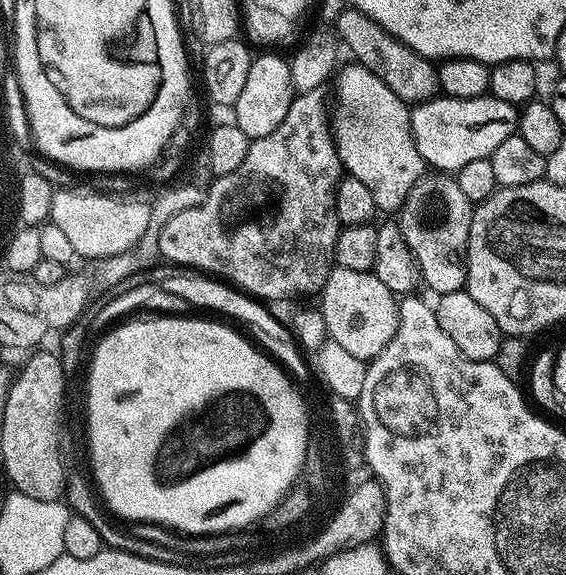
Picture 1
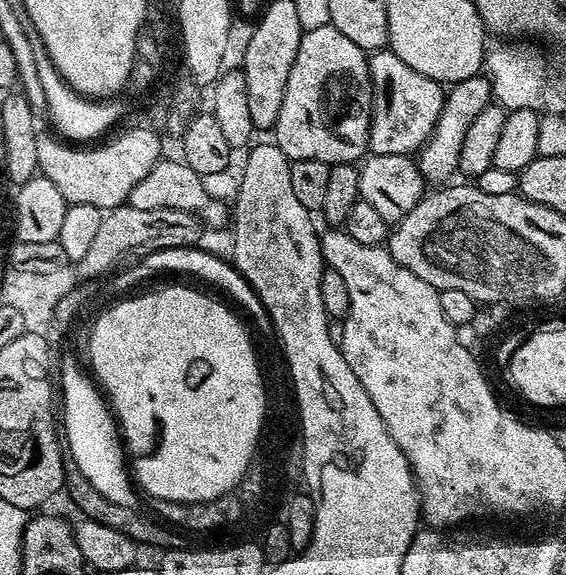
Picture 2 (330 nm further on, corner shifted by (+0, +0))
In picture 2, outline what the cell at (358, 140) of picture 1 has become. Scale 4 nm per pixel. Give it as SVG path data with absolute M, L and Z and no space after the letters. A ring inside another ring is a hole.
M333 24L318 26L318 30L304 32L300 37L298 54L294 54L294 66L290 66L290 78L286 78L286 94L282 98L282 110L278 110L278 118L274 129L274 143L280 147L288 156L289 161L293 160L317 160L326 165L333 164L356 164L365 159L369 151L368 140L372 136L372 79L368 73L368 56L342 30L338 30Z

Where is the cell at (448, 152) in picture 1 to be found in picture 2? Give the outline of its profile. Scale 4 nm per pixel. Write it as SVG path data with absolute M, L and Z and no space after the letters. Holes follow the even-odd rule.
M390 50L368 56L368 73L372 79L372 136L368 140L371 155L419 153L437 131L445 89L434 78L410 70L410 66Z

